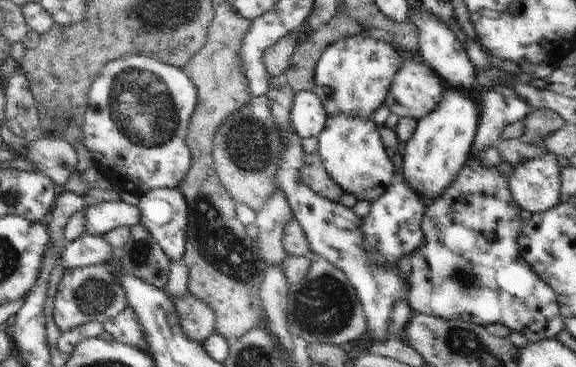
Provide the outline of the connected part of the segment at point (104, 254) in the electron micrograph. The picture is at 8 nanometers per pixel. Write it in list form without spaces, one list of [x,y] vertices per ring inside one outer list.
[[[86,231],[79,238],[64,247],[62,265],[66,268],[79,268],[94,264],[106,264],[113,259],[117,250],[104,236],[93,236]]]

